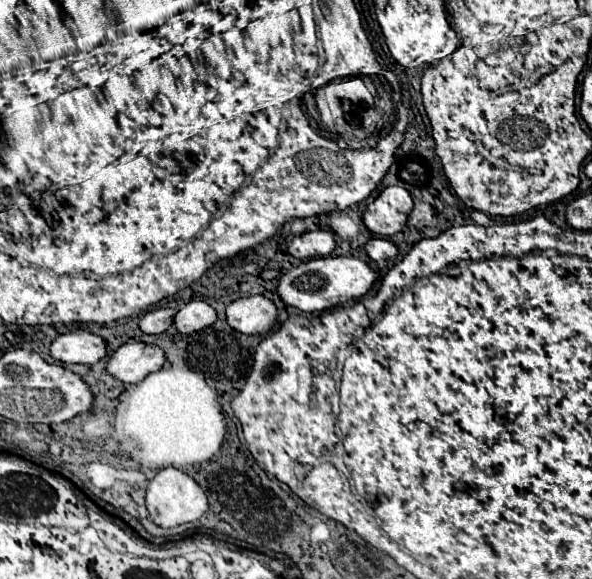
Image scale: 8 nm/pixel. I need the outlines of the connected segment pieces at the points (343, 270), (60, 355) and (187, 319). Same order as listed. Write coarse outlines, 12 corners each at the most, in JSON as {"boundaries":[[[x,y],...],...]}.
{"boundaries":[[[318,257],[282,275],[278,295],[304,313],[364,297],[378,271]],[[90,331],[58,335],[50,347],[62,363],[98,363],[106,341]],[[188,301],[176,313],[180,333],[194,333],[216,321],[204,301]]]}

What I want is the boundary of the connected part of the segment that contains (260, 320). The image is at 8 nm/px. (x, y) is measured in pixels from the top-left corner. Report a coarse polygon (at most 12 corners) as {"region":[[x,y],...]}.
{"region":[[264,295],[226,307],[228,325],[246,335],[270,333],[278,309]]}

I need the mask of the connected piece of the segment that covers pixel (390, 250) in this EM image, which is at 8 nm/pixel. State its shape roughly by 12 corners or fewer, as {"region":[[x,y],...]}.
{"region":[[382,237],[368,241],[372,261],[394,259],[398,247]]}

